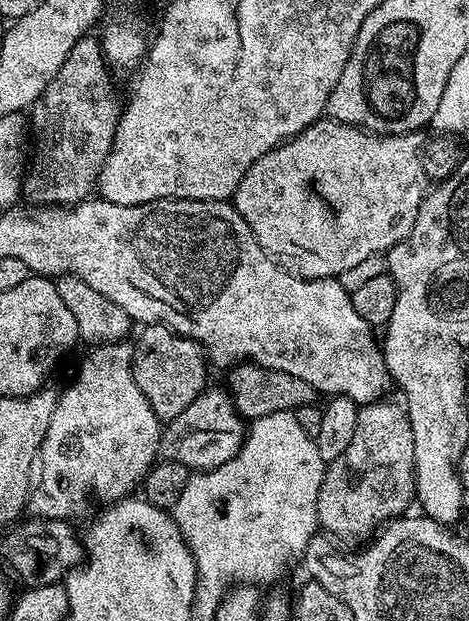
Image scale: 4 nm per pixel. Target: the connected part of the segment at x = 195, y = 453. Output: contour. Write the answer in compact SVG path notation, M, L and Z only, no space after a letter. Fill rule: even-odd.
M210 388L201 393L183 415L168 422L161 431L160 456L167 461L183 463L190 471L214 469L231 459L245 442L246 422L237 412L228 392Z

